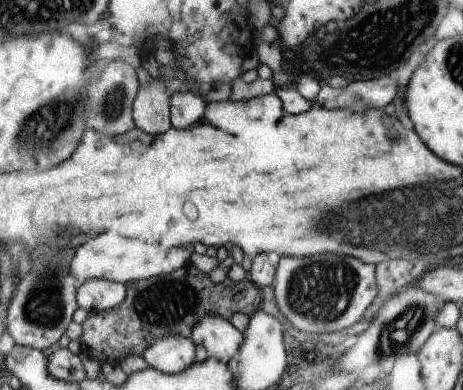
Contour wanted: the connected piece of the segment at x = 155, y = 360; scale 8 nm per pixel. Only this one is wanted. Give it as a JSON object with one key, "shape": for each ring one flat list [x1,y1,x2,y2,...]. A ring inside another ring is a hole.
{"shape":[[181,334,155,338,141,355,148,368,166,374,176,374,190,368,195,361,196,343]]}

